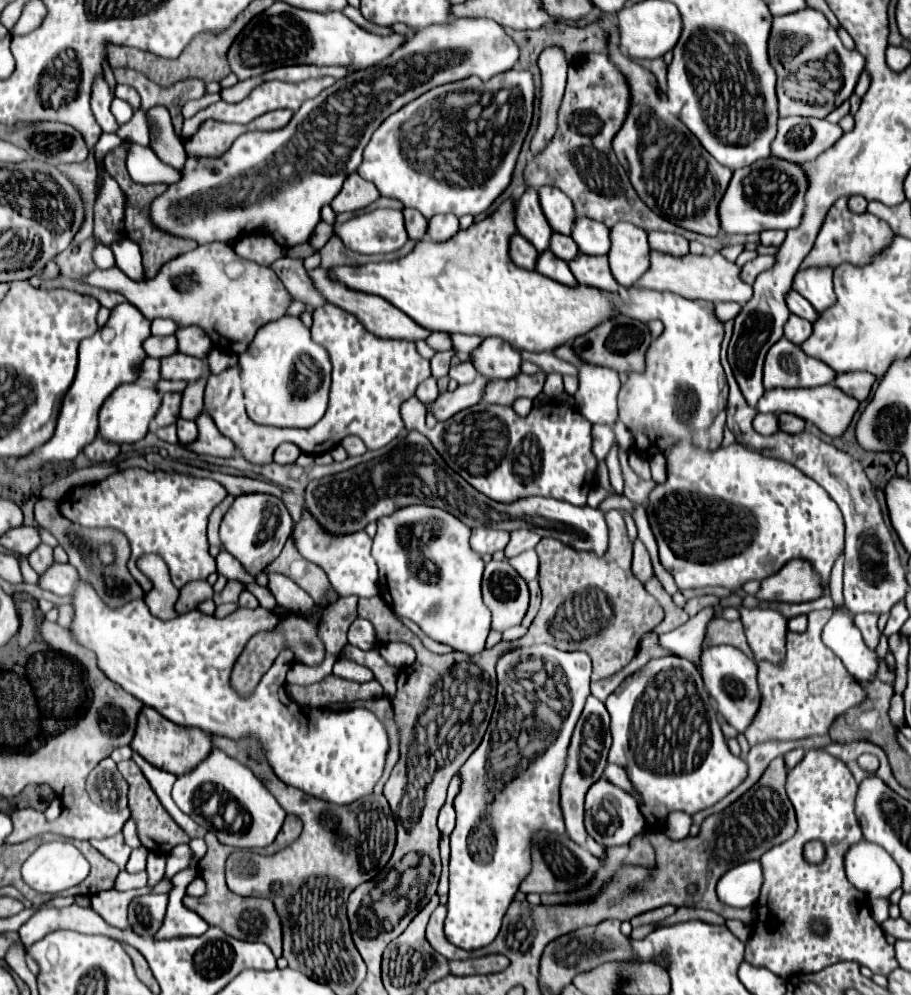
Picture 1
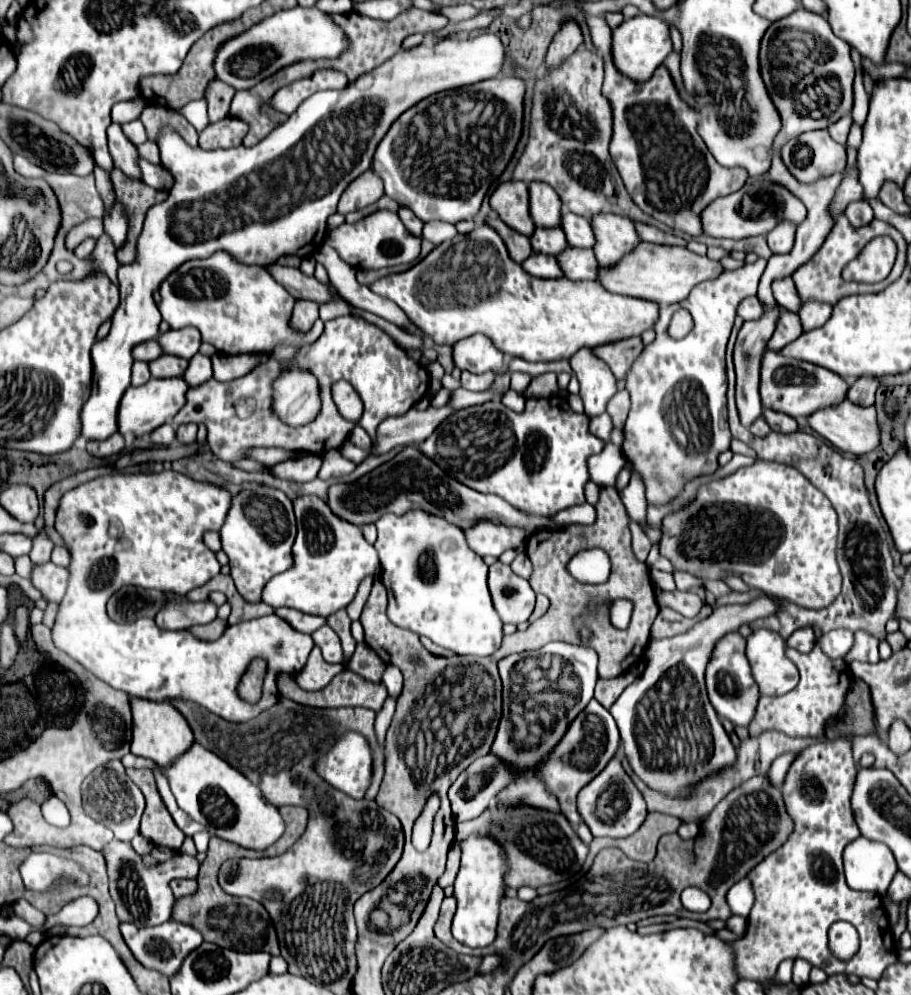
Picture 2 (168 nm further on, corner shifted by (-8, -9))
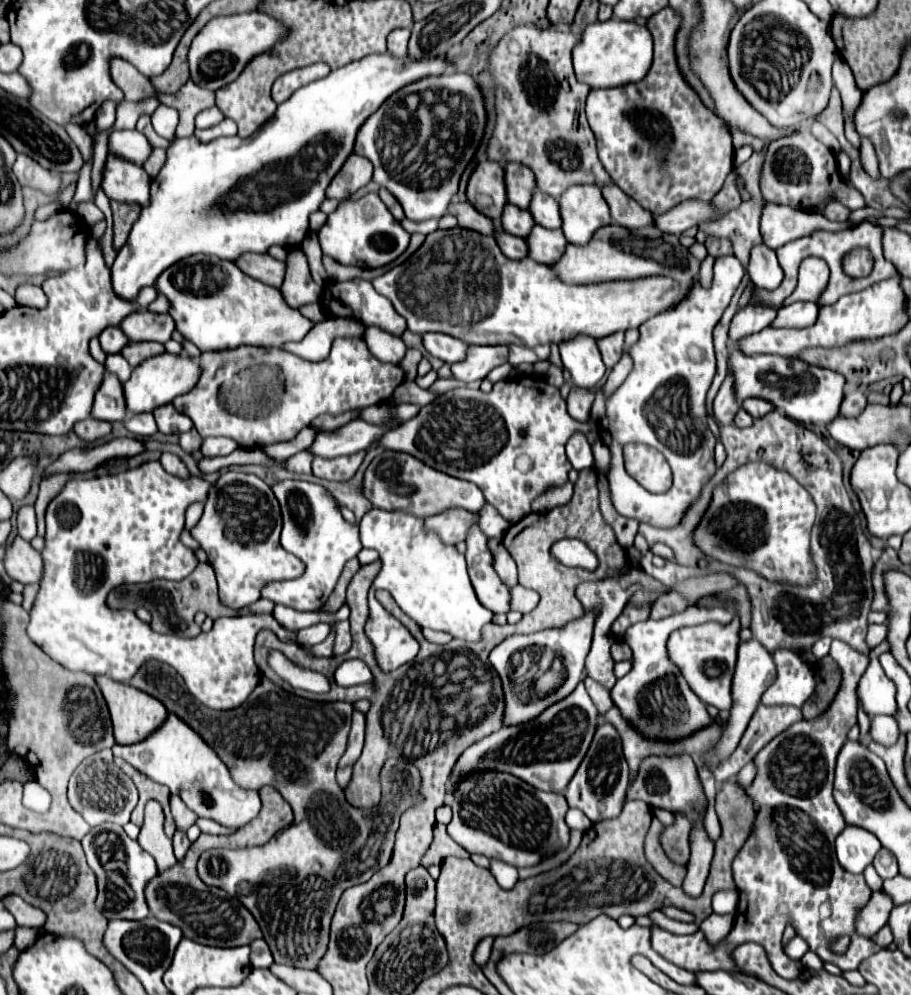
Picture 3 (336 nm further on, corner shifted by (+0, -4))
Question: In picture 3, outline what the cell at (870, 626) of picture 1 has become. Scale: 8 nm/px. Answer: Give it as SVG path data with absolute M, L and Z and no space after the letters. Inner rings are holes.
M832 640L830 656L842 670L842 686L838 688L838 694L826 714L814 720L796 722L772 738L754 758L756 778L746 788L746 794L754 798L758 818L754 820L750 838L732 862L732 874L740 894L734 928L717 946L710 946L701 930L691 935L676 935L656 924L650 926L652 948L680 968L690 972L739 972L730 952L738 944L756 942L766 950L778 976L796 978L796 966L782 950L782 932L788 922L804 936L812 952L816 952L824 962L836 964L842 972L856 970L862 960L880 950L880 946L876 946L870 938L854 932L856 910L868 902L872 890L864 882L862 874L856 876L842 870L834 850L834 838L846 826L832 798L834 764L842 742L846 742L848 730L856 724L858 700L854 690L868 666L868 656L856 652L840 640ZM846 934L852 938L848 950L844 954L832 952L830 942L836 936Z

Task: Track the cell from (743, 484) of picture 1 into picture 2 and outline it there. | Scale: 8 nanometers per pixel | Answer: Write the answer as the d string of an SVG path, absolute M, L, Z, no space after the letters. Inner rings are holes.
M758 459L754 465L740 467L736 473L732 473L732 475L728 475L724 479L716 479L716 481L710 481L706 485L700 485L698 491L696 491L694 501L686 503L678 511L666 515L664 521L662 521L660 555L666 557L674 565L674 569L690 573L690 575L700 577L700 579L720 579L722 581L722 579L728 577L726 573L730 573L734 577L740 577L746 585L750 585L754 589L760 589L766 595L798 603L800 607L824 607L824 601L834 601L834 597L838 597L840 589L842 589L842 573L838 571L836 545L838 545L838 515L836 515L834 507L830 507L830 501L798 469L794 469L790 465L776 463L776 461Z

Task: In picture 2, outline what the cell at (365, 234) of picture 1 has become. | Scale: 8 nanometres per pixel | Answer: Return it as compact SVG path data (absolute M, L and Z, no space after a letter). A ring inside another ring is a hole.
M376 211L364 217L358 223L344 223L336 229L330 229L326 235L326 243L338 251L338 255L356 269L382 269L394 267L402 263L410 263L420 255L420 239L414 237L404 223L400 221L398 213L392 211Z

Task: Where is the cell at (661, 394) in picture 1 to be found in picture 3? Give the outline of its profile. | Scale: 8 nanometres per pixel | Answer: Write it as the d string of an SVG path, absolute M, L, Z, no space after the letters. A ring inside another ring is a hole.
M718 256L710 290L696 284L676 308L656 314L640 326L640 338L628 350L634 368L606 400L606 420L600 418L598 422L600 440L610 450L608 484L618 514L656 528L674 528L682 522L690 502L698 498L704 484L714 476L716 438L706 424L706 392L716 374L712 330L742 276L744 268L738 258ZM628 442L648 444L666 456L674 478L668 492L652 494L632 480L622 462L622 446Z

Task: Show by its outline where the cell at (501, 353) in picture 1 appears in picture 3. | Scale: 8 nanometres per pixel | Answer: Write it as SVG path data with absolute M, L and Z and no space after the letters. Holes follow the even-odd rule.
M432 332L422 334L422 344L432 356L436 356L448 364L460 362L466 354L466 348L468 348L466 342L460 342L452 336L446 336L446 334L432 334Z

